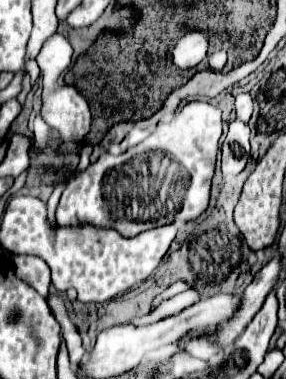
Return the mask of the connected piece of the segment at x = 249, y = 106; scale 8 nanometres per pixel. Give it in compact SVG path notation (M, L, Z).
M241 93L239 97L235 97L235 109L237 109L237 119L243 119L247 123L253 111L253 99L249 97L249 93Z

